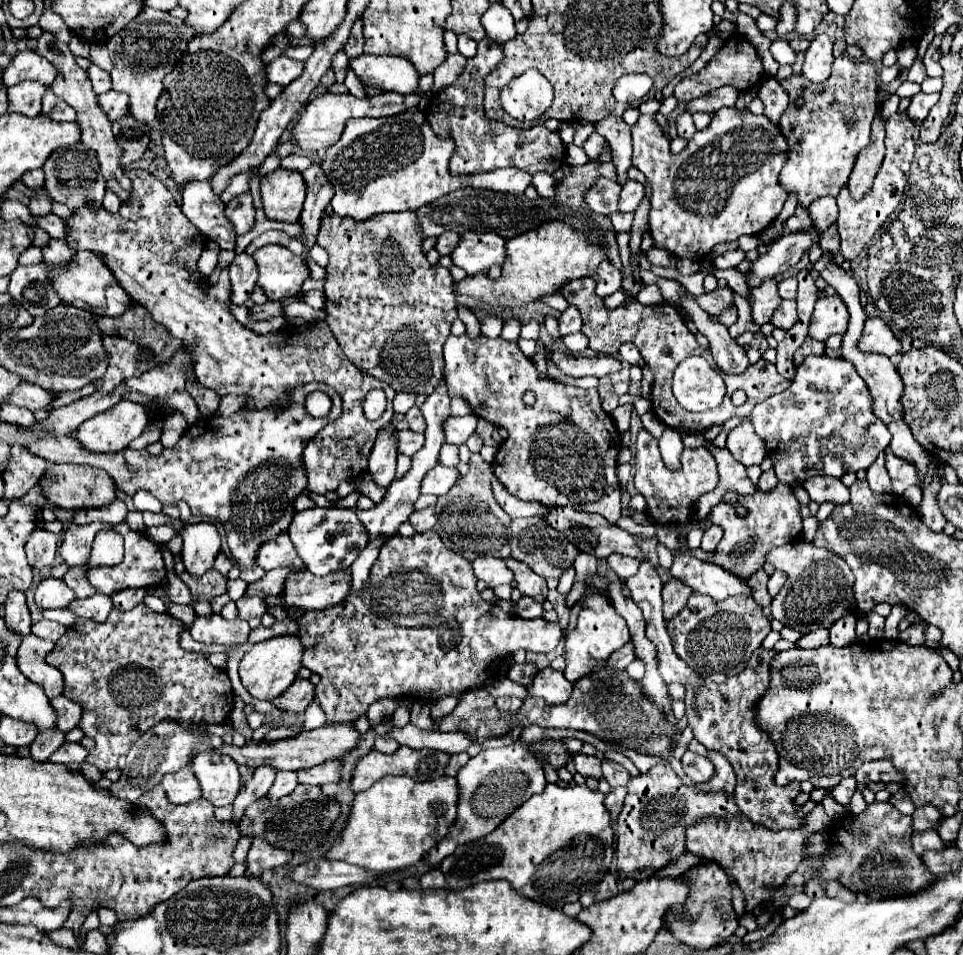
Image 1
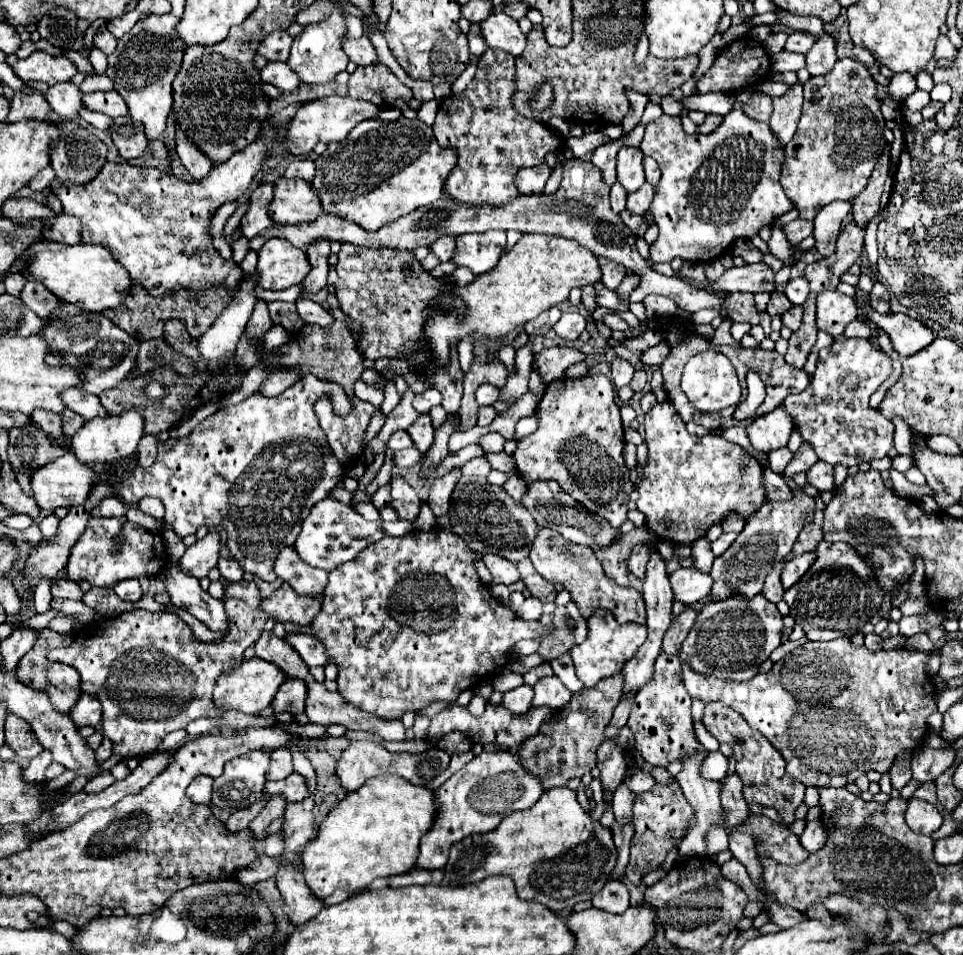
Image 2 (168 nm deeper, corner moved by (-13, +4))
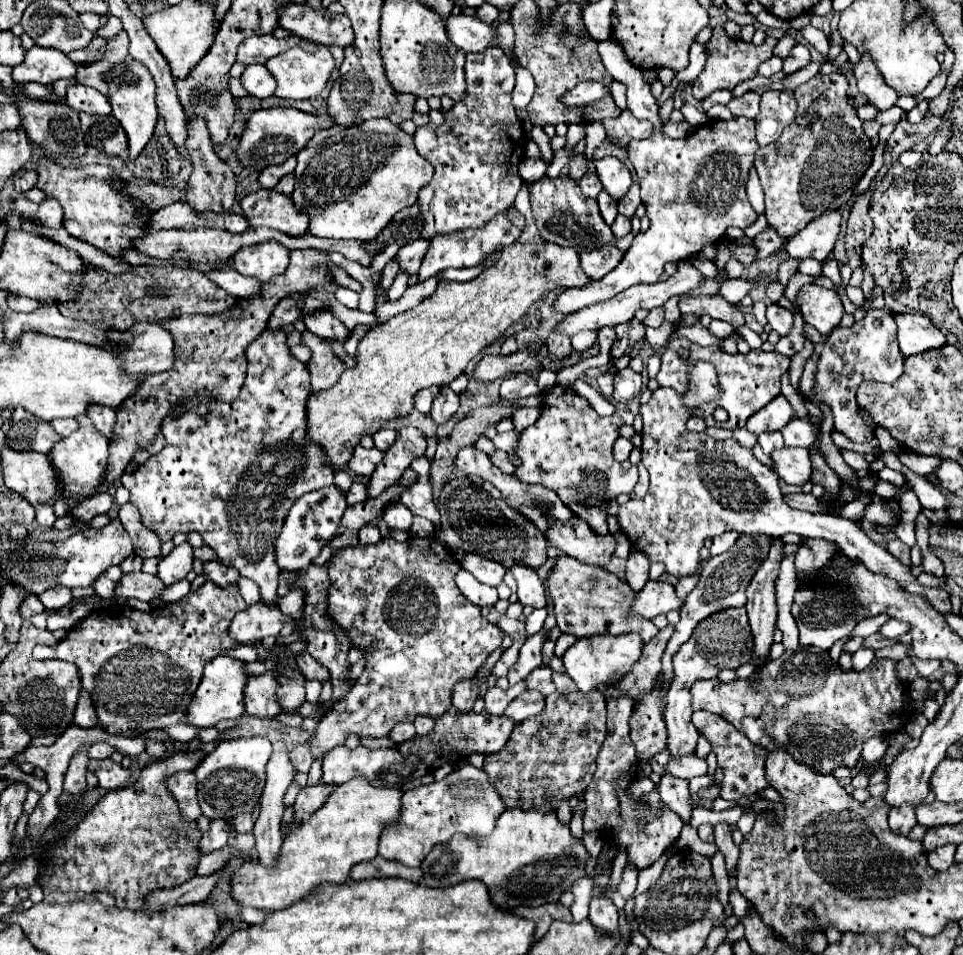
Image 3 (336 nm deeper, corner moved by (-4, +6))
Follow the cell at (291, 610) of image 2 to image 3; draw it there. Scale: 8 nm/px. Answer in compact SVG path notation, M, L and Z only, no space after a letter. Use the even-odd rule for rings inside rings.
M257 603L237 613L229 625L229 635L239 645L257 645L269 635L291 635L295 625L287 619L277 605Z

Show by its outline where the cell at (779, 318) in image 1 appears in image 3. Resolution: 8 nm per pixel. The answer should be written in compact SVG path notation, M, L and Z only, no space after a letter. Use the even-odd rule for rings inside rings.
M769 305L767 307L767 321L773 327L773 331L777 331L781 337L785 337L793 327L793 313L787 309L781 309L777 305Z

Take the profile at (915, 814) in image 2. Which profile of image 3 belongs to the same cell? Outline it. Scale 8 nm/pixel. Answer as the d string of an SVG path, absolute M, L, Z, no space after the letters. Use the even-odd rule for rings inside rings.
M903 805L903 807L891 809L891 811L889 811L889 817L887 817L887 823L889 823L889 827L891 827L893 833L907 835L907 833L917 825L917 819L915 819L915 807Z

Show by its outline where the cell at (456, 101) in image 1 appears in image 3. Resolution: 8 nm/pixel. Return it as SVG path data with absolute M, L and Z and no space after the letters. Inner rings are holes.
M497 47L467 53L465 77L467 99L455 103L455 107L445 113L445 123L441 127L433 129L425 125L415 133L415 147L419 155L423 155L435 169L433 179L419 191L417 201L423 217L421 237L427 241L435 235L483 227L497 213L513 205L523 183L517 167L523 157L525 133L511 103L515 71L509 65L509 59Z

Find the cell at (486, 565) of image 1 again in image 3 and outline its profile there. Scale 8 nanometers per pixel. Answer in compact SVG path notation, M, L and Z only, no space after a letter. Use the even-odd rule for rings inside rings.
M465 553L463 557L459 557L459 565L461 565L461 569L469 571L477 581L481 581L489 587L497 587L505 575L505 567L501 563L483 559L483 557L471 555L471 553Z

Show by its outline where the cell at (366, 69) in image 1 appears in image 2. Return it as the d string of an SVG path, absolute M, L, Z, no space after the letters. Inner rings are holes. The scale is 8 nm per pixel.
M360 37L360 39L344 39L344 53L348 55L350 61L354 61L358 67L364 65L376 65L378 63L378 55L374 45L370 43L368 37Z

